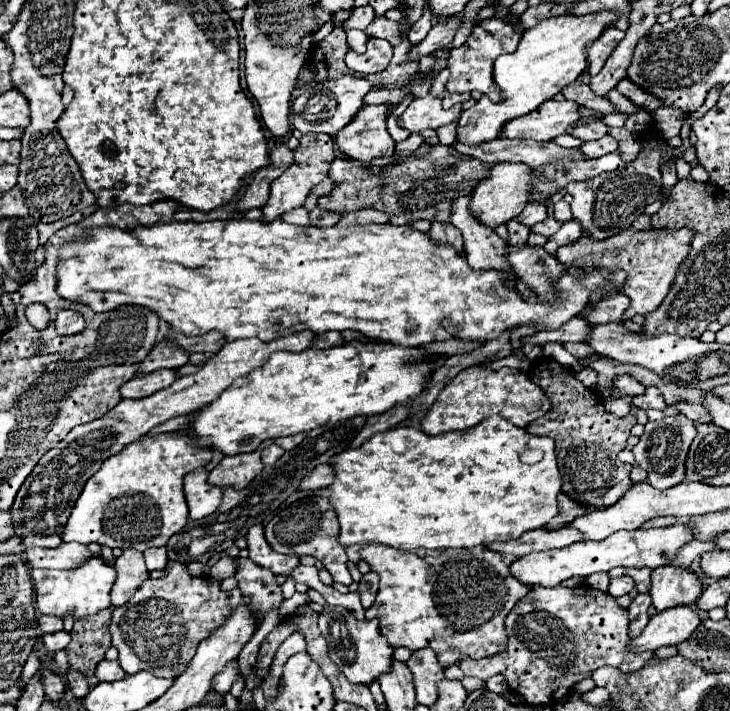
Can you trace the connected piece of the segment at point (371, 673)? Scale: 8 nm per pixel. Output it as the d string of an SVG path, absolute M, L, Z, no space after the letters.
M325 606L323 614L319 616L319 628L325 640L329 642L329 656L339 666L339 670L345 674L345 678L353 684L371 684L381 674L391 670L393 664L393 648L385 638L381 638L377 620L363 620L359 622L349 614L345 608L333 608Z

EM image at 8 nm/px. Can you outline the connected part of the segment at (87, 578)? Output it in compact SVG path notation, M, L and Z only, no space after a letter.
M95 558L85 562L85 566L79 566L77 570L69 570L69 572L67 570L33 570L31 576L35 584L35 594L37 594L37 608L41 614L51 614L61 618L65 612L71 612L75 618L85 618L111 606L109 592L115 584L117 572L101 558Z

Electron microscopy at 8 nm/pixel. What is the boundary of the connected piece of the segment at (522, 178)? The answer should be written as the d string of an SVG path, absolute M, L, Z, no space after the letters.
M495 164L491 168L491 176L481 180L481 184L477 186L477 190L473 192L473 198L469 202L469 210L471 214L485 226L489 226L491 230L495 230L499 224L507 224L509 220L517 218L521 214L521 210L527 206L527 198L529 198L529 190L531 190L531 168L529 166L521 166L521 164Z

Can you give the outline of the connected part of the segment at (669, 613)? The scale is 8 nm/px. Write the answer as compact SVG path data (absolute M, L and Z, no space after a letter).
M677 606L669 608L665 612L655 614L645 630L631 640L629 650L633 652L655 652L661 646L677 646L685 642L701 624L701 618L697 612L689 606Z

